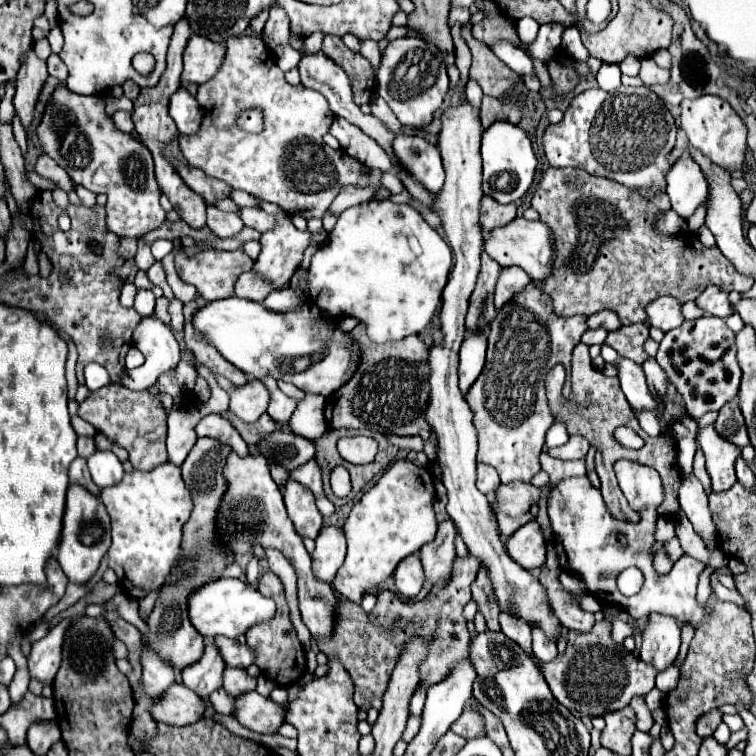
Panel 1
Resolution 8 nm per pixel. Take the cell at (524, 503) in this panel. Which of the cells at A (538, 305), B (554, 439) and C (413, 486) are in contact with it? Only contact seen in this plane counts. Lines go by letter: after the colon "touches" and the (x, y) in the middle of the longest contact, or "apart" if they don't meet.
A: touches (516, 480)
B: apart
C: apart

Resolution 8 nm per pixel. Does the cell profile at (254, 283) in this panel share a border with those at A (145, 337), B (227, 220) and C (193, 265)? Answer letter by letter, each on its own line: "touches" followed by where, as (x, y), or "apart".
A: apart
B: apart
C: touches (237, 280)

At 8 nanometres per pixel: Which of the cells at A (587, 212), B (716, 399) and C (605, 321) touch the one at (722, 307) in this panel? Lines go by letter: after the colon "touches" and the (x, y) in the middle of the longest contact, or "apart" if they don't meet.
A: touches (715, 285)
B: touches (715, 316)
C: apart

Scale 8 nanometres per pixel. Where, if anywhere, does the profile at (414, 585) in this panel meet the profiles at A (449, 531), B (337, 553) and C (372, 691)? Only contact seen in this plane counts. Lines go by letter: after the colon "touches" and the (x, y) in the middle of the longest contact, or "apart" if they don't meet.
A: touches (422, 566)
B: apart
C: touches (402, 596)

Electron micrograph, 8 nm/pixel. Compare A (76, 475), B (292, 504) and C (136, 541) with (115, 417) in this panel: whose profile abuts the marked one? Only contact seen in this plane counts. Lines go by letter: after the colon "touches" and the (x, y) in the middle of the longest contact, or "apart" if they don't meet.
A: apart
B: apart
C: touches (150, 469)

